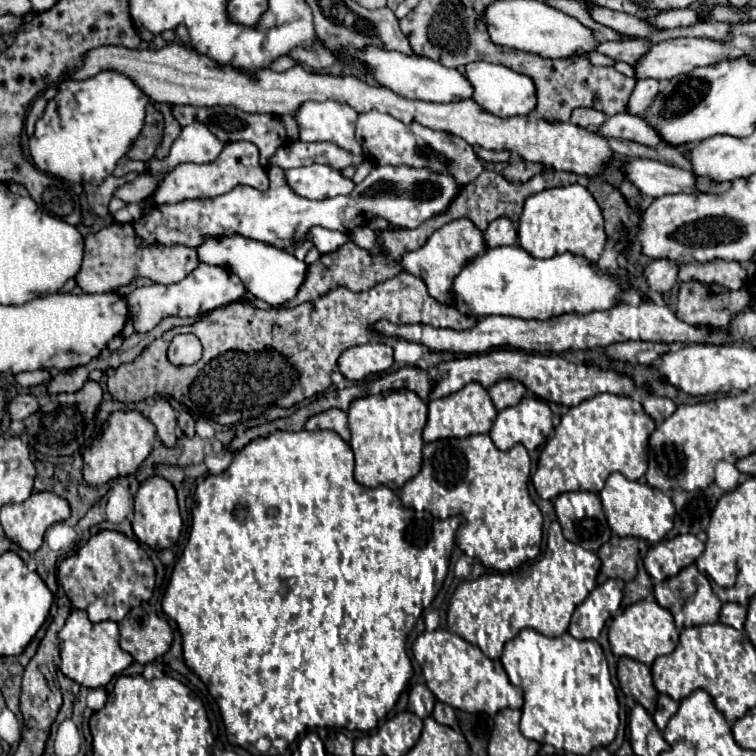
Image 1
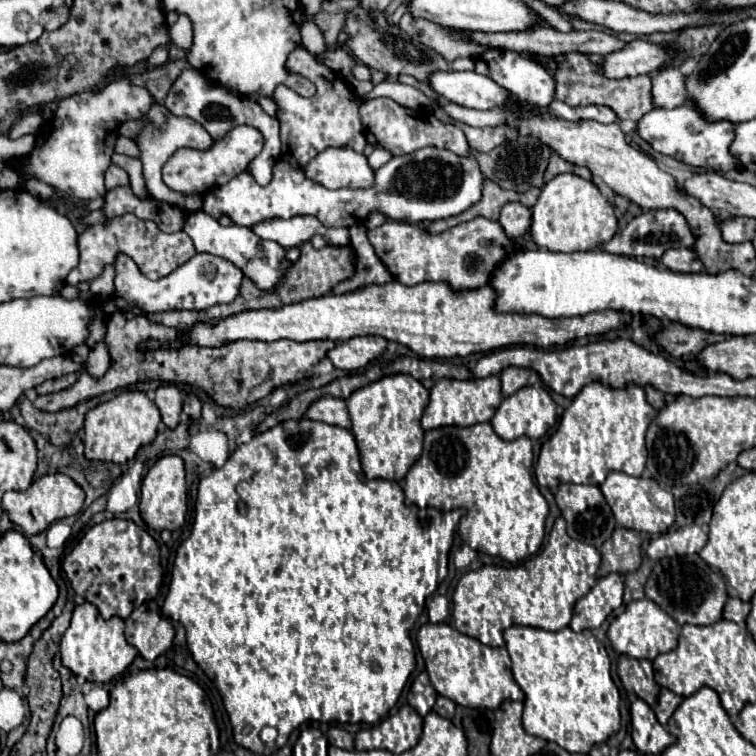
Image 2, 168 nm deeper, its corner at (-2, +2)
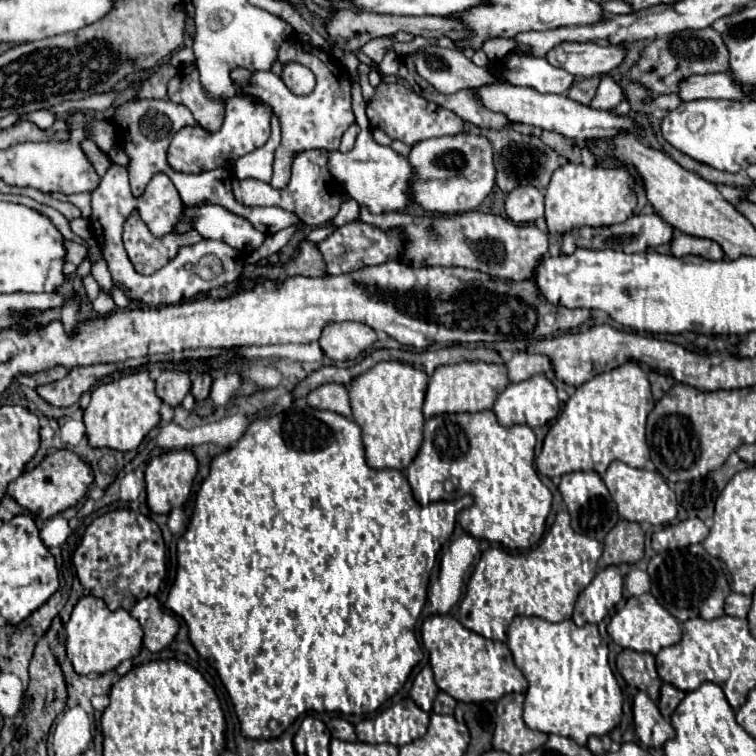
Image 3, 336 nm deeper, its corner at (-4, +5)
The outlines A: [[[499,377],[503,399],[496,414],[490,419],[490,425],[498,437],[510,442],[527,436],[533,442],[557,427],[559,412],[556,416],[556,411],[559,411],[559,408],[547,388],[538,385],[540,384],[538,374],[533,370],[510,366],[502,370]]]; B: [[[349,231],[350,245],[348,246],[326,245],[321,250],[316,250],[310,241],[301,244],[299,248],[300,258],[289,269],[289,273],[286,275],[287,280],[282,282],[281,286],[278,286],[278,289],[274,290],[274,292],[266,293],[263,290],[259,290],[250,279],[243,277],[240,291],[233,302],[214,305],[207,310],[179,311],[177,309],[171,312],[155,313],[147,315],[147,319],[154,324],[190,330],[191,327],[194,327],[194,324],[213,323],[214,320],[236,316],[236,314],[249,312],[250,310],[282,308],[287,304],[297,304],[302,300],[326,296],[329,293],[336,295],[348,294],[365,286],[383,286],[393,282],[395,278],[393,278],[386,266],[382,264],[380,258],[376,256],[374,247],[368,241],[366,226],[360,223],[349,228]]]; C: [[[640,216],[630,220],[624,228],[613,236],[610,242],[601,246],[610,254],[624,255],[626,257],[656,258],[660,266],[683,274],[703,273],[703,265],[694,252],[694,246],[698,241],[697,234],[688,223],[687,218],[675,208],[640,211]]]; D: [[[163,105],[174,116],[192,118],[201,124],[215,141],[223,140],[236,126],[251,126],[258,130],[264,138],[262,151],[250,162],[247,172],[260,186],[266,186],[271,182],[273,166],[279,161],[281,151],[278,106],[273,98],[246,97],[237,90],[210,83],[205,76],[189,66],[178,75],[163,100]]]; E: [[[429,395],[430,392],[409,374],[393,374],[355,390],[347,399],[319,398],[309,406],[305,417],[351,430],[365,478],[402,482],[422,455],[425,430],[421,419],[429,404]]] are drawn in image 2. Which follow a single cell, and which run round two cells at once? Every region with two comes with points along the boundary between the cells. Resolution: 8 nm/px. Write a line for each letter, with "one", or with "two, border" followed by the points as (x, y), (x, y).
A: two, border (538, 385), (526, 385), (514, 393), (503, 397)
B: two, border (350, 245), (355, 252), (355, 273), (351, 277), (340, 281), (332, 289), (333, 292)
C: two, border (693, 249), (670, 247), (660, 257), (659, 261)
D: two, border (251, 98), (269, 115), (276, 118)
E: two, border (345, 399), (348, 414), (351, 429)

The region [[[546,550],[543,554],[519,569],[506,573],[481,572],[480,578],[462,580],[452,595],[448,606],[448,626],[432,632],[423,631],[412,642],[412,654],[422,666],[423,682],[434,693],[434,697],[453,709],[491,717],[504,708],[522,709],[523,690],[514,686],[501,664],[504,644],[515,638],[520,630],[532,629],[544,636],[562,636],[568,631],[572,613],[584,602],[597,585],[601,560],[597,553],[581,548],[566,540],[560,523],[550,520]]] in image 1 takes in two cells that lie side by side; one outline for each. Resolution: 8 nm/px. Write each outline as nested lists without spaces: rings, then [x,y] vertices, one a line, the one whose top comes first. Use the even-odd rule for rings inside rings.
[[[550,520],[546,550],[519,569],[506,573],[481,572],[480,578],[462,580],[448,606],[448,626],[454,634],[474,644],[491,660],[501,659],[504,644],[520,630],[532,629],[544,636],[562,636],[572,613],[597,585],[601,560],[597,553],[566,540],[560,523]]]
[[[450,629],[423,631],[412,642],[411,650],[413,658],[422,666],[423,682],[437,700],[453,709],[488,717],[504,708],[522,709],[523,690],[510,682],[501,659],[491,660],[480,648]]]

